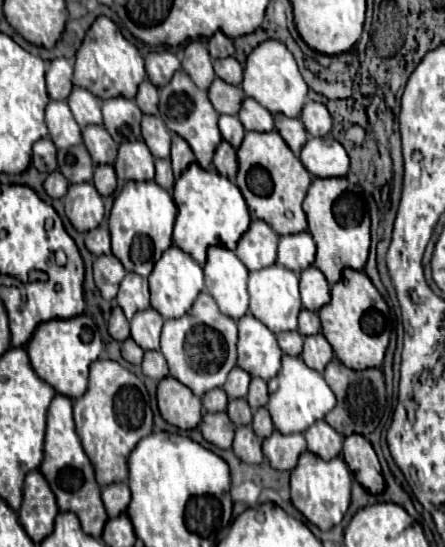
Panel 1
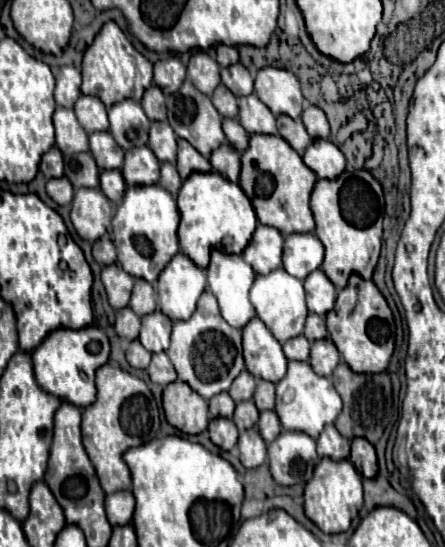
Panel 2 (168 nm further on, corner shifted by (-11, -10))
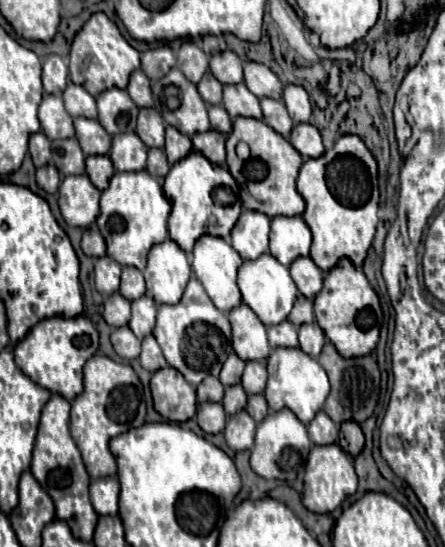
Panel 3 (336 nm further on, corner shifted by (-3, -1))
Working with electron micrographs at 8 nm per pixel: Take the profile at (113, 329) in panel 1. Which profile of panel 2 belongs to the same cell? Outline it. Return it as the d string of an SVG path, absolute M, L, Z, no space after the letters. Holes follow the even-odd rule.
M126 306L126 308L118 310L114 328L116 328L116 334L118 334L120 338L126 338L126 340L132 342L132 340L138 338L138 332L140 332L140 318L132 312L132 308Z

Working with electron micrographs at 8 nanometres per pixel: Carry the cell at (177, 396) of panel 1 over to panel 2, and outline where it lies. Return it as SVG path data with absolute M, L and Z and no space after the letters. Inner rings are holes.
M176 380L164 388L166 420L184 434L200 434L208 428L208 404L188 384Z

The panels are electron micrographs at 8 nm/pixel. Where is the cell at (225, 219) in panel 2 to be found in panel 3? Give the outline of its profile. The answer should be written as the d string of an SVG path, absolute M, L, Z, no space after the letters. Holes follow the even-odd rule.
M190 151L168 171L164 181L164 195L172 203L172 213L168 217L170 239L174 239L188 257L192 255L192 247L200 235L218 235L228 239L242 211L238 183L232 179L230 171L222 165L210 163L198 151Z

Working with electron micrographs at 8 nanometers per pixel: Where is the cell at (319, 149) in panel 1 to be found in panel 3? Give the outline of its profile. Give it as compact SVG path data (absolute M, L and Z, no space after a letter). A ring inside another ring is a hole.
M298 123L292 127L290 143L296 147L296 151L308 159L308 157L320 157L324 153L322 137L318 129L312 123Z

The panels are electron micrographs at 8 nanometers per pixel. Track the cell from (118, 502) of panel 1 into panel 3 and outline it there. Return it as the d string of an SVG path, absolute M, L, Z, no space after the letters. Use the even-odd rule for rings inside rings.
M102 477L90 483L90 501L98 515L118 515L120 485L116 477Z

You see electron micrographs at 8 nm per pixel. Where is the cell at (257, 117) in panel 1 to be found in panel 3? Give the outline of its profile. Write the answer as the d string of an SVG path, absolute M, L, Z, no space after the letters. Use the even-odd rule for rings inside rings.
M236 83L236 85L224 85L224 101L222 101L224 109L228 111L228 115L234 117L254 117L254 119L262 119L262 109L260 109L260 101L256 95L252 95L248 91L248 87L244 83Z

